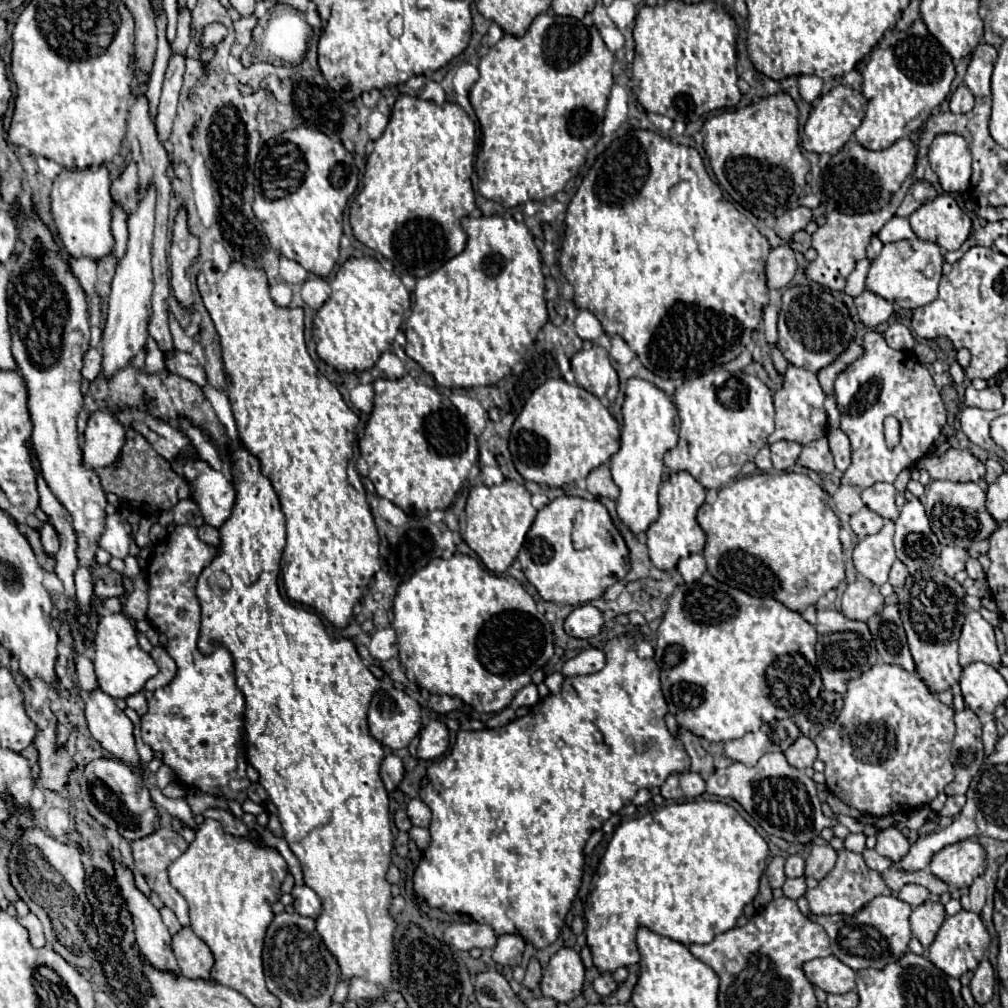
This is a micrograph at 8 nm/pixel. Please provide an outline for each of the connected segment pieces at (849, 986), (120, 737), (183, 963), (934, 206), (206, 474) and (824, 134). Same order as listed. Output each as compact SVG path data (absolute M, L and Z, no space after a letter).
M836 956L816 958L804 964L806 978L828 994L846 994L856 988L856 972Z
M94 688L86 700L86 722L90 734L106 748L110 754L120 758L126 764L138 766L140 758L134 748L132 722L116 706L116 702L104 694L100 688Z
M182 928L182 932L178 932L172 938L172 946L178 958L178 964L182 968L182 974L186 978L194 978L194 980L202 978L202 980L214 982L212 978L214 956L210 948L190 928Z
M948 194L924 202L910 216L910 226L920 240L936 242L944 250L958 250L972 234L972 218Z
M176 460L172 468L192 486L194 502L200 506L204 520L214 528L226 524L236 506L236 490L230 478L212 470L204 460Z
M836 86L832 88L828 94L820 96L818 104L812 108L810 118L804 126L804 134L802 134L802 148L808 152L816 152L816 154L830 154L834 156L854 134L854 130L860 126L862 116L864 116L864 96L858 92L854 92L848 86Z

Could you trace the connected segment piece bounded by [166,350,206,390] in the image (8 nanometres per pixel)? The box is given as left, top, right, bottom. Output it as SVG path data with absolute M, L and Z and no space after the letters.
M170 352L170 356L166 358L166 364L168 364L168 370L172 370L174 374L182 376L182 378L188 378L190 382L198 384L202 390L206 388L206 374L204 374L204 368L202 364L190 356L190 354L184 354L184 352Z

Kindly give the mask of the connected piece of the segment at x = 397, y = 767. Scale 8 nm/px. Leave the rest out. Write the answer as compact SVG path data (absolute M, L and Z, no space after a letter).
M388 754L384 758L384 762L382 762L380 774L382 774L382 780L384 780L388 792L396 790L400 786L400 782L404 780L404 764L402 764L402 760L396 754Z

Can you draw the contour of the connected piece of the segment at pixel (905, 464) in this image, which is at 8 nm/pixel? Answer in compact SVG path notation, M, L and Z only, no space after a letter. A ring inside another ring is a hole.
M878 332L866 334L864 348L866 348L864 356L854 364L850 364L836 378L834 398L840 410L840 428L846 432L846 436L852 442L852 464L844 472L842 484L868 488L876 482L894 482L902 470L912 468L922 456L928 454L930 446L940 436L940 430L946 424L946 406L934 384L932 374L912 354L892 350ZM888 416L894 416L900 422L900 444L892 450L886 448L886 440L884 440L884 420Z

